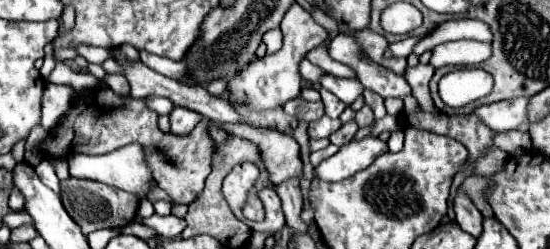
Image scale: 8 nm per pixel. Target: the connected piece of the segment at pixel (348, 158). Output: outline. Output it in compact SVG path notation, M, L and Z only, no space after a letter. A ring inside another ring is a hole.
M365 137L361 141L349 141L335 153L333 157L325 159L317 169L317 177L327 183L339 183L349 179L351 175L367 169L379 155L387 151L387 143L379 141L377 137Z

